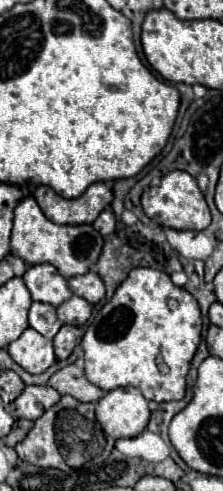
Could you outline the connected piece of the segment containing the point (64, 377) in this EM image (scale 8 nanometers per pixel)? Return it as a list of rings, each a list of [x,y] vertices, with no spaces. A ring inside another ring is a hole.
[[[66,365],[60,371],[56,371],[50,381],[50,387],[54,387],[60,395],[72,395],[78,401],[88,401],[88,403],[96,403],[102,397],[102,389],[92,385],[86,375],[84,369],[76,367],[76,365]]]

